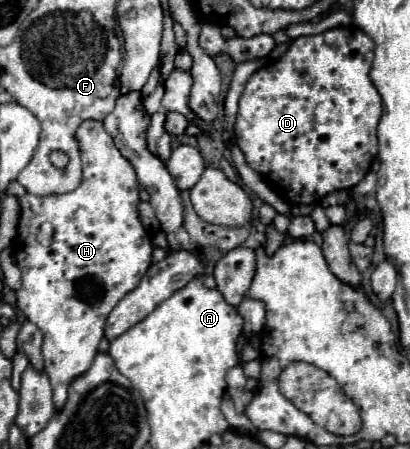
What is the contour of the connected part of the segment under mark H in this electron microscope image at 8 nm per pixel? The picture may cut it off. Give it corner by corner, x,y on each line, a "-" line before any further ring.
84,120
78,126
76,140
84,164
82,184
74,192
60,196
24,194
18,198
20,222
16,236
16,264
22,270
22,288
16,292
16,306
44,334
44,372
50,378
56,408
64,406
68,384
90,368
104,336
108,314
140,284
152,264
152,240
138,218
140,186
132,164
120,154
98,120

